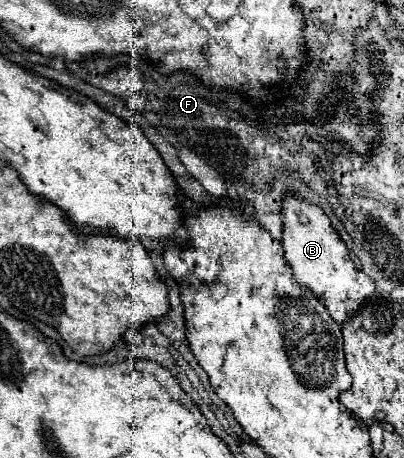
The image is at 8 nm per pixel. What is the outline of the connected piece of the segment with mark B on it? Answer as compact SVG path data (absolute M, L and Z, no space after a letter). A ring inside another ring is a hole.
M286 195L280 213L284 217L280 245L284 249L284 259L292 267L294 279L316 293L334 321L348 321L374 293L374 281L356 269L340 233L332 227L332 221L322 207L308 203L298 195Z

